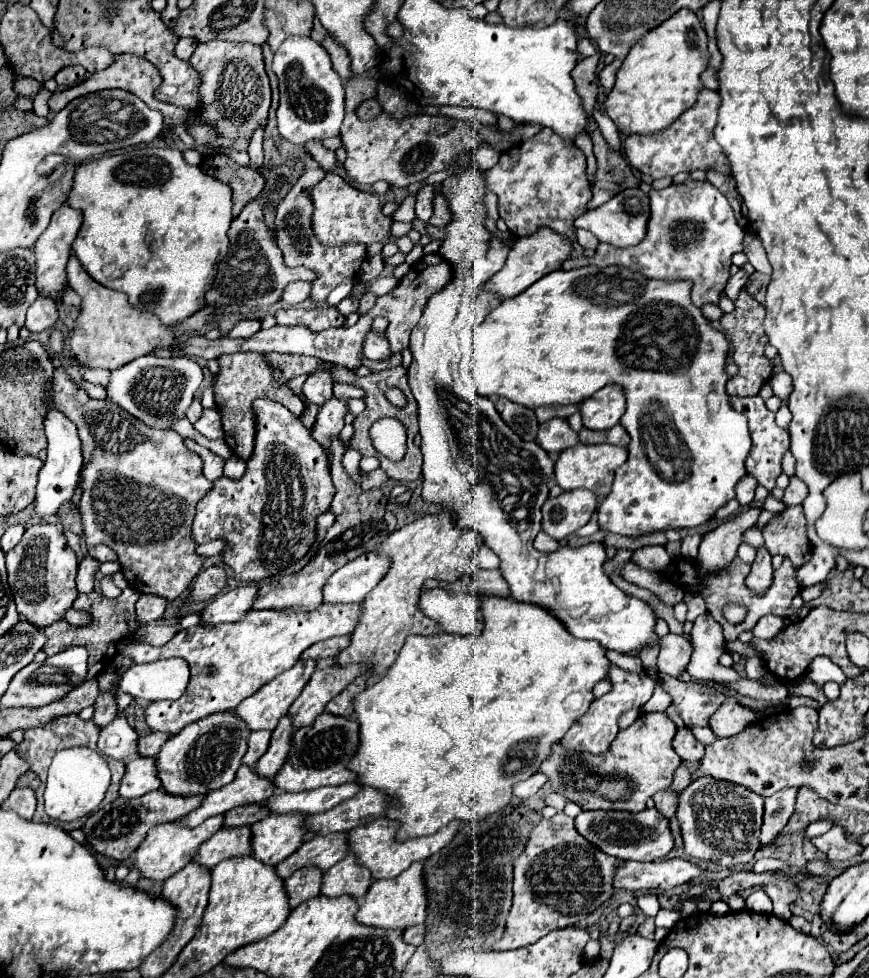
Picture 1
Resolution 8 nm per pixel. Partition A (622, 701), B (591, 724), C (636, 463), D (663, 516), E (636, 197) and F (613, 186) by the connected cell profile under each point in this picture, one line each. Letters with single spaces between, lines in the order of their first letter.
A B
C D
E
F

